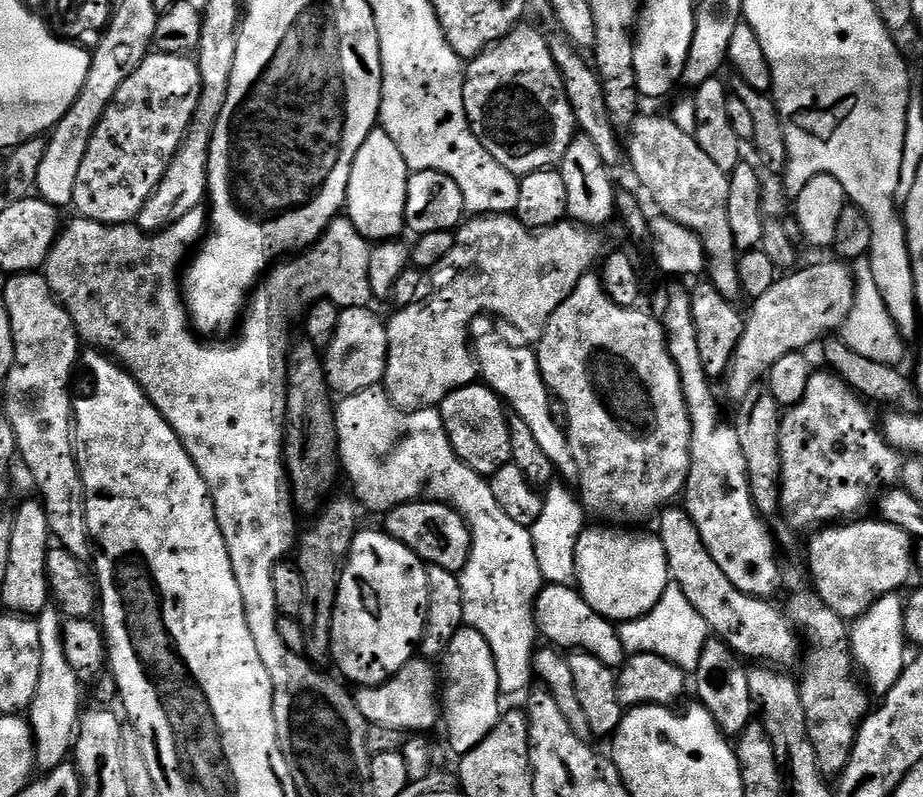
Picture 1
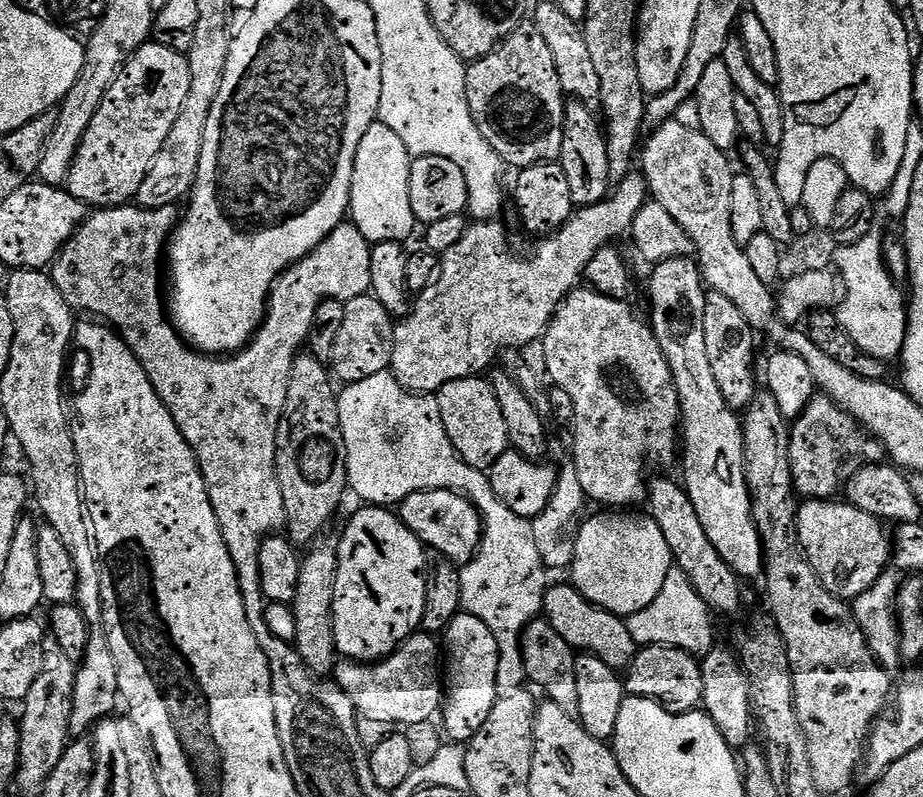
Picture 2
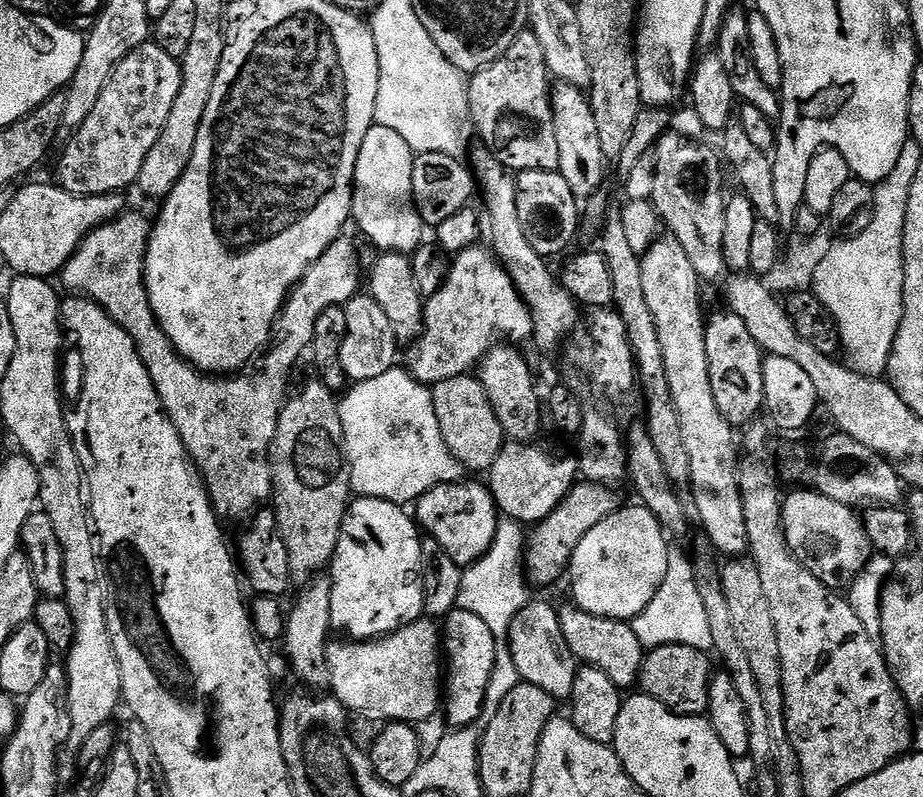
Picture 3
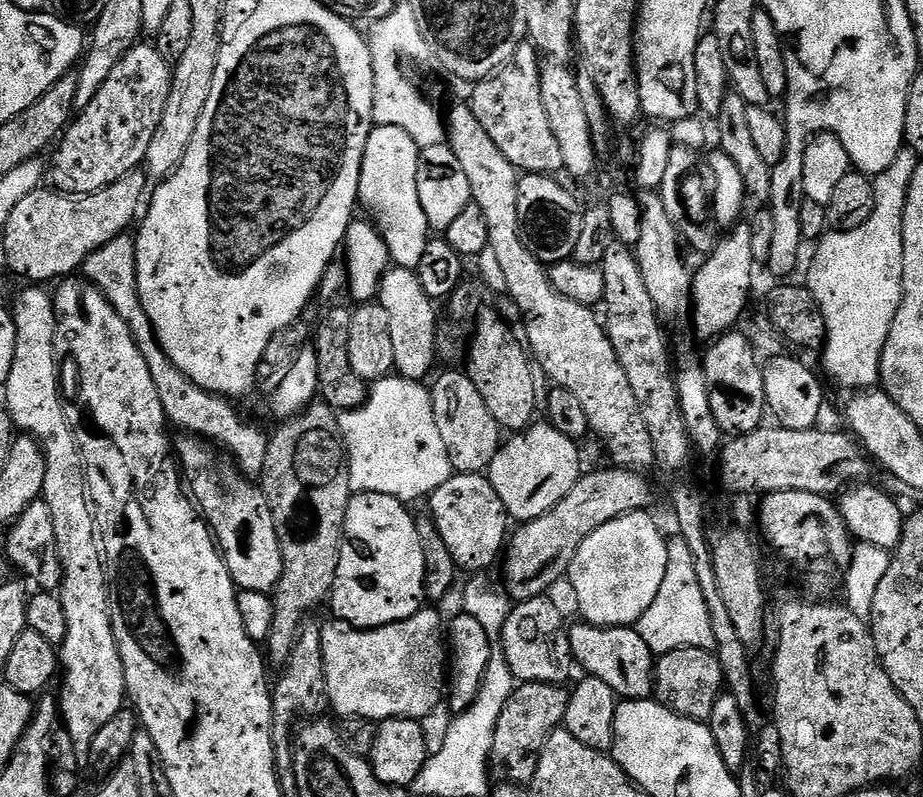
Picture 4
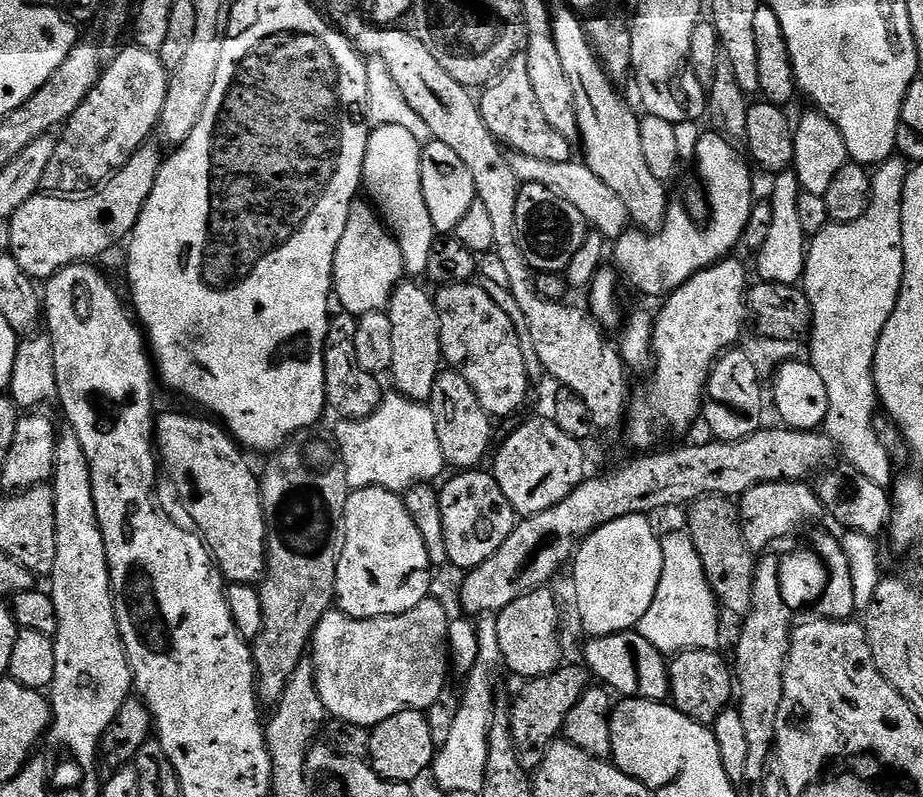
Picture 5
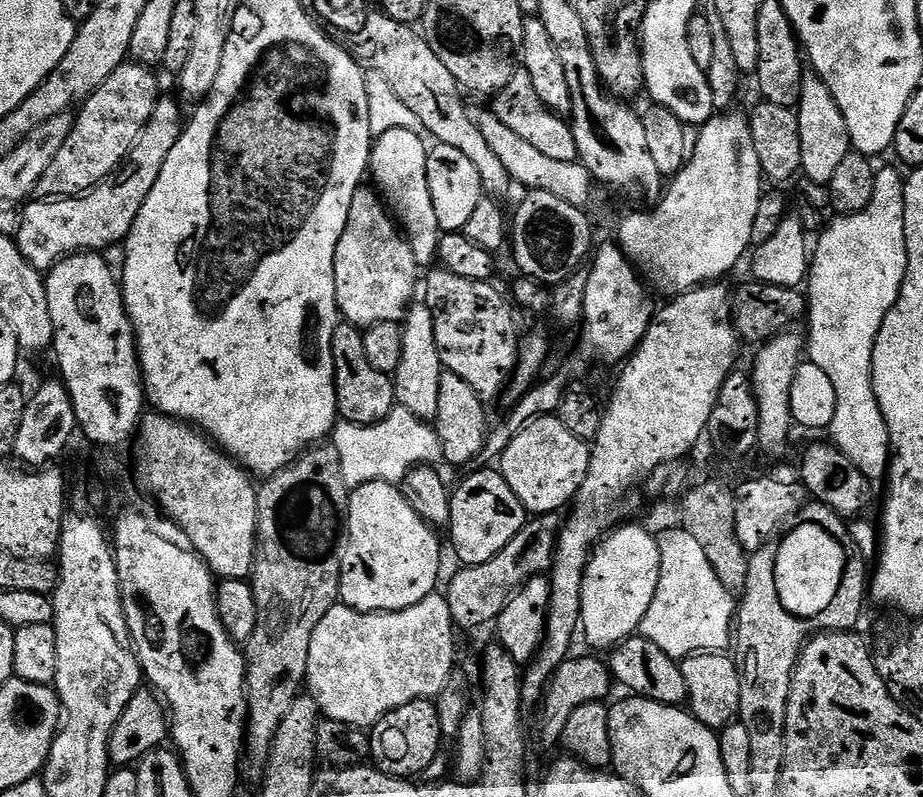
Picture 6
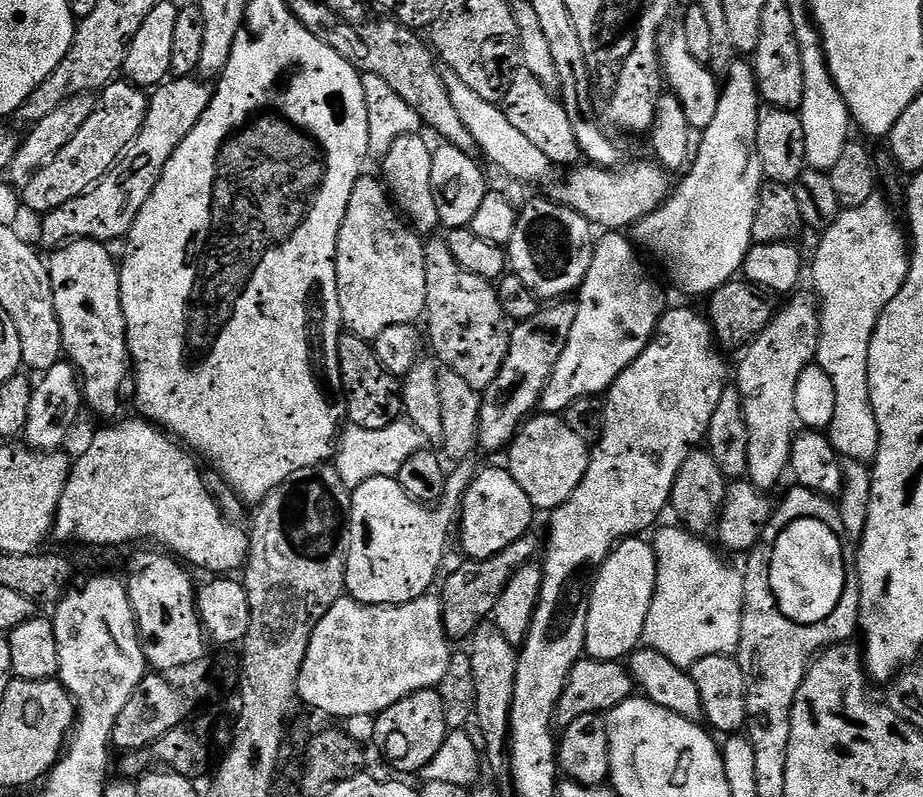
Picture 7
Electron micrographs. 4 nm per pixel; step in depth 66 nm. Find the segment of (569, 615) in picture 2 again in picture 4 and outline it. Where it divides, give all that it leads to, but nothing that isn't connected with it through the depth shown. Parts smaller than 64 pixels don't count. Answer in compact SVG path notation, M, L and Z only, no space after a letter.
M579 622L580 624L572 624L568 630L570 638L570 650L572 651L572 659L577 665L580 664L585 669L587 675L594 678L602 678L602 682L606 682L606 686L610 686L610 690L614 690L617 697L626 700L646 700L655 693L656 690L656 661L657 657L650 650L650 646L646 646L646 641L642 638L642 634L637 632L635 627L625 626L622 628L598 628L594 624L587 622Z

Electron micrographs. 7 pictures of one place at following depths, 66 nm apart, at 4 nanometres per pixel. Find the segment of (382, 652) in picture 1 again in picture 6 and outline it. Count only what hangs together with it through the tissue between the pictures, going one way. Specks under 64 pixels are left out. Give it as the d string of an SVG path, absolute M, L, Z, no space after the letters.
M366 482L362 486L351 489L348 497L346 543L343 545L340 558L340 600L342 603L347 608L353 608L359 612L397 612L422 602L422 598L426 598L432 592L437 591L438 588L436 579L440 576L440 540L436 536L439 536L437 529L426 523L422 518L418 518L414 506L410 506L410 502L406 502L406 498L400 493L397 485L387 484L386 482Z

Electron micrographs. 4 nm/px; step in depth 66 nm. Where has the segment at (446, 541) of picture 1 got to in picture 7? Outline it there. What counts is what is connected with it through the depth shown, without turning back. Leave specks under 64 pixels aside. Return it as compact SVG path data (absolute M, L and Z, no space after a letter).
M507 467L484 468L475 473L472 485L464 492L458 513L460 544L468 560L485 560L506 550L518 538L529 535L534 509L526 490L512 477Z

